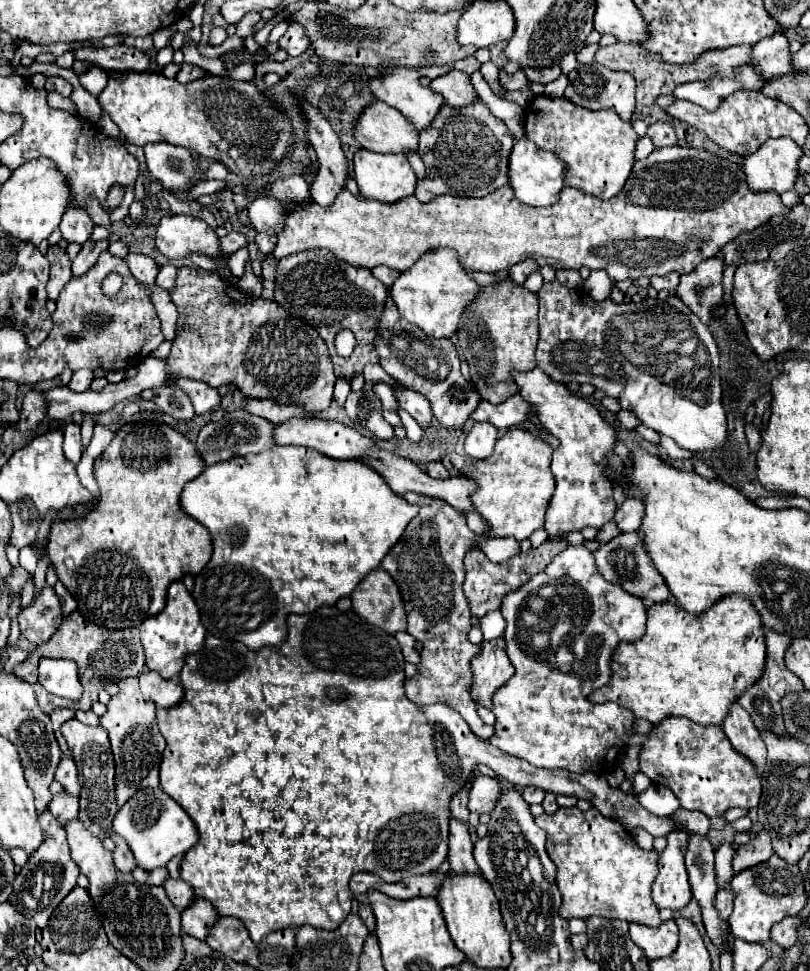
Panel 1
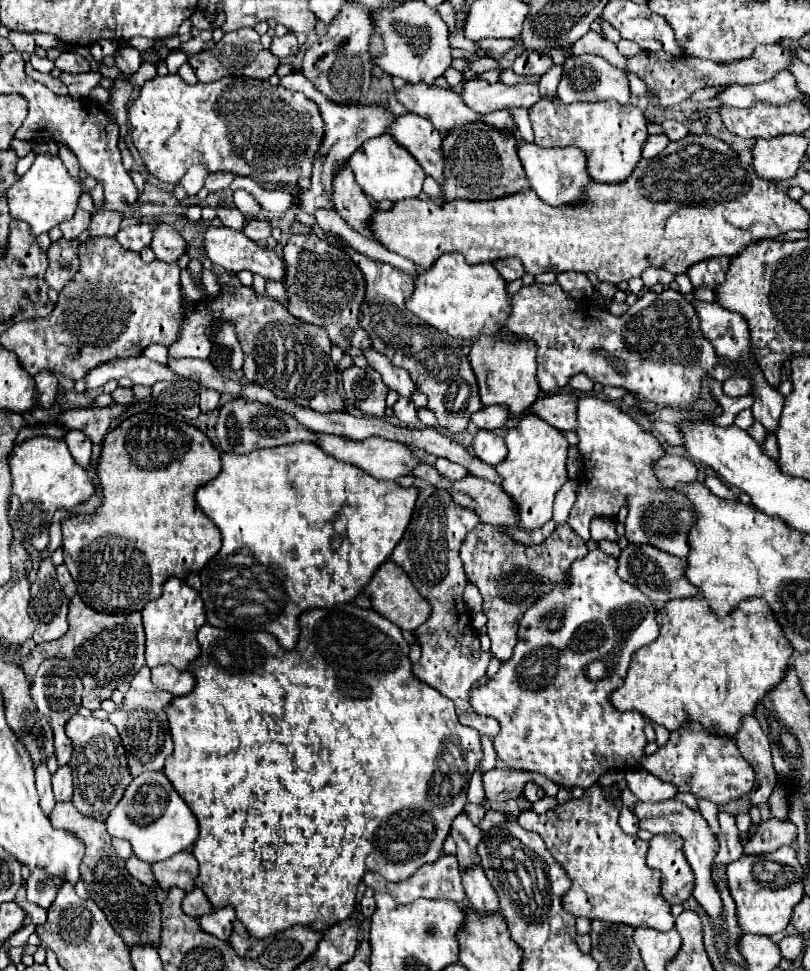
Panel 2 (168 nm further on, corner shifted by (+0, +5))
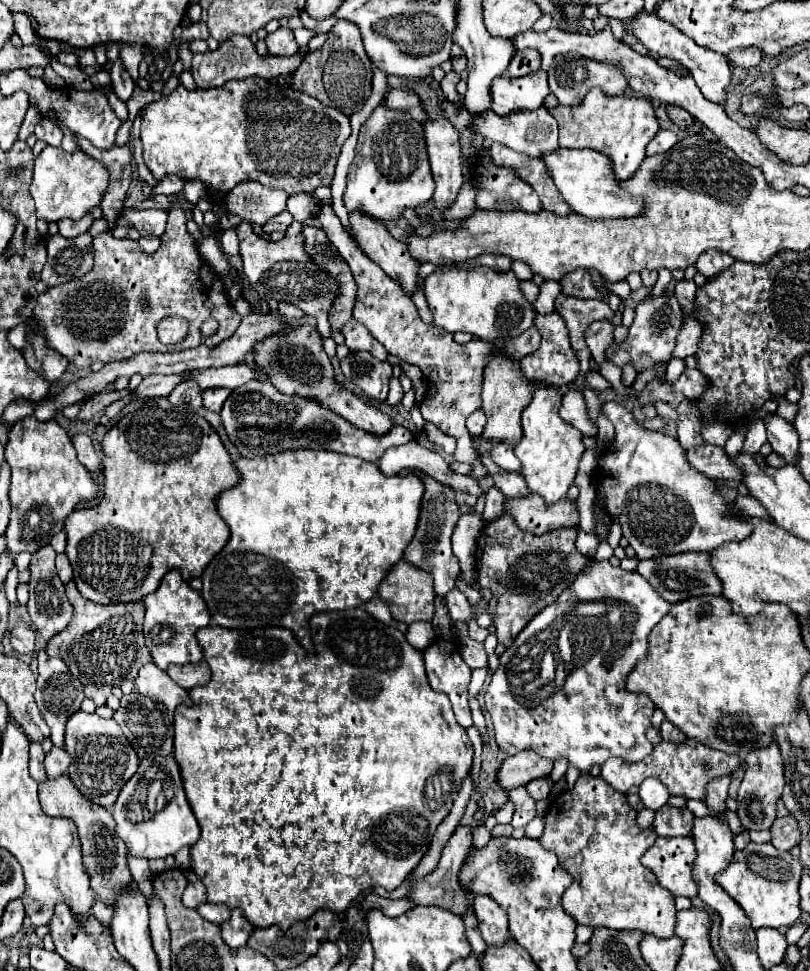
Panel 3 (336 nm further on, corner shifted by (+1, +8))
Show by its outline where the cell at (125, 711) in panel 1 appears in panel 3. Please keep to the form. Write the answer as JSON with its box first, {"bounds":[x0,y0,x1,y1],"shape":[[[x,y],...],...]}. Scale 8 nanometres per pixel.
{"bounds":[113,662,191,760],"shape":[[[153,662],[145,664],[135,678],[133,692],[121,698],[121,708],[113,714],[113,720],[121,726],[139,760],[147,756],[169,756],[173,752],[173,712],[179,704],[191,704],[187,690],[177,686],[167,672]]]}

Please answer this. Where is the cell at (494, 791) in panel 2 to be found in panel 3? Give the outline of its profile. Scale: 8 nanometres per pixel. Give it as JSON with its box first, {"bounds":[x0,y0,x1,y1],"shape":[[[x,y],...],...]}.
{"bounds":[497,750,553,792],"shape":[[[531,750],[519,752],[517,756],[509,756],[501,762],[497,770],[497,784],[501,790],[509,792],[513,788],[525,786],[537,778],[549,778],[553,770],[553,762],[537,756]]]}

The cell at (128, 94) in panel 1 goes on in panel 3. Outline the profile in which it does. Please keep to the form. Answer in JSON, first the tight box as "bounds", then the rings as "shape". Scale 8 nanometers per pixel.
{"bounds":[141,78,349,194],"shape":[[[245,78],[231,80],[219,88],[187,90],[181,84],[157,102],[151,102],[141,112],[141,142],[143,160],[157,180],[169,174],[185,180],[199,178],[211,192],[229,192],[243,180],[255,180],[263,186],[283,190],[287,194],[313,192],[317,186],[331,186],[335,164],[343,142],[349,138],[349,118],[337,108],[329,108],[319,100],[281,88],[269,80]]]}

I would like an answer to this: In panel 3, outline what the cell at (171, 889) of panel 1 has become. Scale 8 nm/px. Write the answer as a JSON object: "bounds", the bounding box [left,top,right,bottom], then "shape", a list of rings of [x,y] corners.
{"bounds":[195,902,231,924],"shape":[[[203,902],[195,908],[205,920],[213,922],[213,924],[223,924],[225,920],[229,920],[231,910],[225,904],[211,904],[211,902]]]}

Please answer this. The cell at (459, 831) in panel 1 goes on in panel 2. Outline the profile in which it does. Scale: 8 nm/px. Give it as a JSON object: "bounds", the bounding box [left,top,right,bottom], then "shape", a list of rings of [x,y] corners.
{"bounds":[462,865,500,915],"shape":[[[480,865],[472,867],[472,871],[466,871],[462,875],[462,883],[464,883],[466,897],[470,899],[470,903],[478,915],[490,915],[490,913],[498,911],[498,907],[500,907],[498,895],[496,895],[496,891],[492,891],[492,885],[488,883]]]}

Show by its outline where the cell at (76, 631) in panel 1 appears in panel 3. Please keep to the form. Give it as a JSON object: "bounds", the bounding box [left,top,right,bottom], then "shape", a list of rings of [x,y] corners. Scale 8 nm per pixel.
{"bounds":[45,580,151,706],"shape":[[[73,580],[65,588],[67,598],[75,608],[75,614],[69,626],[47,642],[45,652],[49,656],[61,658],[71,668],[71,672],[79,670],[79,680],[83,684],[85,696],[91,698],[97,706],[103,706],[113,686],[121,686],[125,678],[137,676],[139,668],[151,662],[151,654],[147,654],[147,646],[143,640],[145,608],[143,602],[109,604],[109,606],[91,604],[87,598],[79,594]]]}

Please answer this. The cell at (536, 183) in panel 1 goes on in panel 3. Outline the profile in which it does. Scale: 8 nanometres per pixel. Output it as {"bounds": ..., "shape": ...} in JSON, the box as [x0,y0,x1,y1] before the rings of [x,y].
{"bounds":[541,148,643,218],"shape":[[[559,148],[555,152],[547,152],[541,160],[547,164],[549,176],[573,212],[587,218],[631,218],[643,212],[643,202],[619,188],[619,182],[613,178],[611,160],[605,154],[595,150]]]}

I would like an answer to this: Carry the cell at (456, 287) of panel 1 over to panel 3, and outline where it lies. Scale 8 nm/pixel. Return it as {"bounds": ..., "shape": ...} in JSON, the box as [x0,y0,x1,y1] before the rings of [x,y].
{"bounds":[423,264,533,342],"shape":[[[443,264],[423,282],[423,294],[433,314],[433,326],[447,332],[469,332],[479,340],[495,342],[501,336],[519,336],[533,326],[533,306],[519,290],[513,272],[495,272],[493,268],[455,268]]]}

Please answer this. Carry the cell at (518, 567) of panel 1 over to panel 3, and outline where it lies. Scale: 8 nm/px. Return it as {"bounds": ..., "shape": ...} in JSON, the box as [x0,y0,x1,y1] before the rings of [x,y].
{"bounds":[475,512,589,648],"shape":[[[505,512],[495,518],[493,524],[483,526],[475,552],[479,572],[477,584],[491,590],[497,598],[497,608],[491,622],[495,626],[499,644],[509,648],[525,624],[545,606],[553,604],[589,562],[587,556],[577,552],[575,538],[577,532],[571,528],[551,530],[541,536],[523,532],[515,526],[511,514]]]}

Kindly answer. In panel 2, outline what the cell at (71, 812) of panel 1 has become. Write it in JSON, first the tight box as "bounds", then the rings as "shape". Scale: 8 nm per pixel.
{"bounds":[52,765,72,801],"shape":[[[62,765],[58,771],[52,775],[52,789],[56,801],[70,801],[72,799],[72,775],[70,767]]]}

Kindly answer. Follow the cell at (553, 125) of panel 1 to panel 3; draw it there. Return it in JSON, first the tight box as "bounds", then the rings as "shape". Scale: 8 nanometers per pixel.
{"bounds":[547,88,659,180],"shape":[[[591,88],[579,106],[555,106],[547,108],[559,124],[561,148],[591,148],[611,158],[613,174],[617,180],[627,180],[637,172],[645,158],[645,146],[659,130],[653,104],[639,96],[603,96],[599,88]]]}

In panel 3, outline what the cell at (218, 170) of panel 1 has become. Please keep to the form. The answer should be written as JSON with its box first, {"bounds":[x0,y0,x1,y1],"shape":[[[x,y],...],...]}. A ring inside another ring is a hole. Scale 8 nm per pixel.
{"bounds":[7,192,241,368],"shape":[[[177,192],[175,202],[169,208],[169,220],[167,220],[167,224],[171,224],[171,228],[165,230],[165,234],[161,238],[161,246],[155,254],[145,254],[139,248],[139,242],[135,242],[135,240],[121,240],[121,238],[115,238],[111,232],[97,234],[93,238],[93,250],[95,250],[93,270],[87,276],[81,276],[79,280],[71,280],[67,284],[57,284],[55,288],[49,288],[45,294],[41,294],[37,312],[23,324],[17,324],[15,328],[7,330],[7,340],[11,342],[11,346],[19,352],[25,352],[25,346],[29,344],[31,334],[37,332],[45,338],[47,346],[51,350],[55,350],[57,354],[65,356],[69,360],[69,364],[73,364],[75,368],[87,368],[95,360],[109,364],[113,360],[131,358],[135,352],[187,350],[187,348],[197,348],[201,342],[205,346],[213,348],[219,342],[223,342],[225,338],[229,338],[237,330],[241,316],[237,316],[233,312],[231,304],[223,296],[225,286],[223,286],[221,276],[217,278],[215,272],[205,262],[201,262],[201,256],[197,254],[197,248],[195,248],[195,240],[187,230],[183,202],[185,202],[185,194]],[[167,316],[179,316],[189,322],[189,332],[187,332],[185,340],[179,344],[173,344],[173,346],[165,346],[157,338],[157,324],[159,324],[159,320],[163,320]],[[209,318],[215,318],[219,328],[211,336],[203,336],[201,324]]]}

